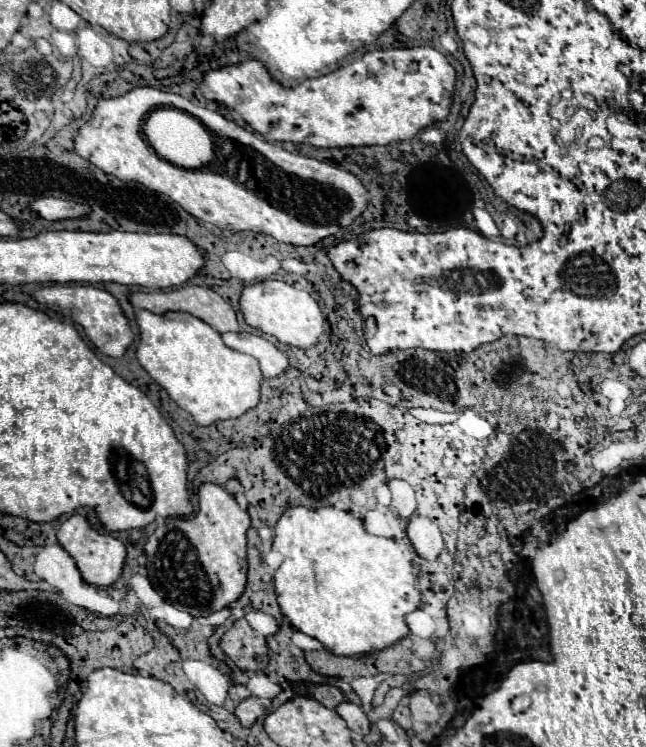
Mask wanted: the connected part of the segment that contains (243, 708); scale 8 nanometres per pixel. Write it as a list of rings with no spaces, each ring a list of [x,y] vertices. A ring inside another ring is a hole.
[[[249,697],[245,701],[241,701],[235,709],[235,715],[239,717],[241,727],[249,729],[261,715],[265,715],[271,707],[269,699],[257,699],[257,697]]]

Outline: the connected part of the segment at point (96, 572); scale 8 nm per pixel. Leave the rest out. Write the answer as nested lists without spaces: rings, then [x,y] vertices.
[[[71,515],[67,521],[63,521],[63,525],[57,529],[57,541],[75,559],[81,571],[81,577],[87,583],[97,587],[109,587],[121,575],[121,569],[125,563],[125,545],[115,537],[101,535],[95,529],[91,529],[81,515]]]

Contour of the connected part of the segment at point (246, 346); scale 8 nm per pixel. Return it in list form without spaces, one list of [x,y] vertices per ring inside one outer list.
[[[227,333],[221,335],[223,343],[227,347],[253,355],[263,371],[263,377],[277,377],[289,367],[289,359],[283,351],[279,351],[271,341],[267,341],[261,335],[249,335],[249,333]]]

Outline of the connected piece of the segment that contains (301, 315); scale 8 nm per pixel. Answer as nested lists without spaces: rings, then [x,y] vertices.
[[[259,281],[259,283],[247,285],[241,291],[239,303],[245,315],[245,321],[251,327],[257,327],[267,335],[277,337],[281,343],[295,345],[301,349],[313,347],[325,327],[325,319],[317,301],[307,291],[287,285],[285,281]]]

